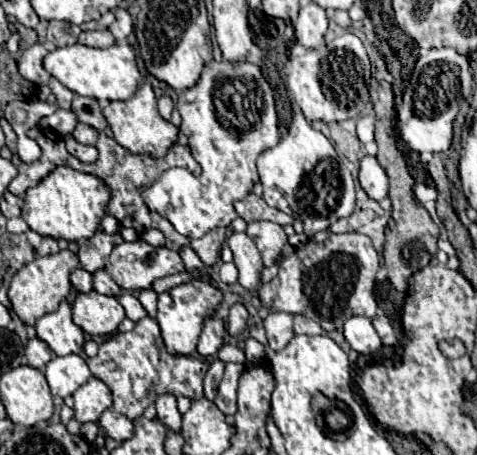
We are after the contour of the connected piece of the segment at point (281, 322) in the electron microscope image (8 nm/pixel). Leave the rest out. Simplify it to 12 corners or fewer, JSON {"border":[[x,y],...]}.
{"border":[[269,313],[263,319],[267,341],[281,351],[293,337],[293,315]]}

